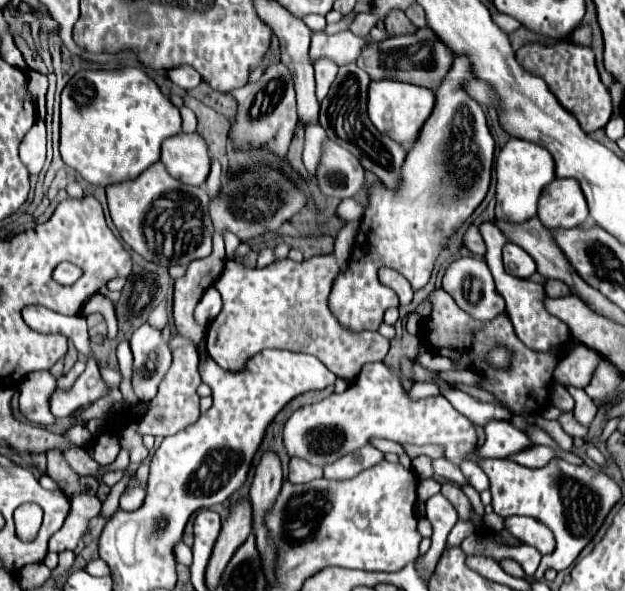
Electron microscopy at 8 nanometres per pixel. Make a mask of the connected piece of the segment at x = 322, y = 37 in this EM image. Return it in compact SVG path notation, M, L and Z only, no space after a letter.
M342 31L336 35L314 33L312 45L310 45L310 63L316 63L318 59L330 59L336 65L352 63L358 59L364 43L366 39L354 35L352 31Z

